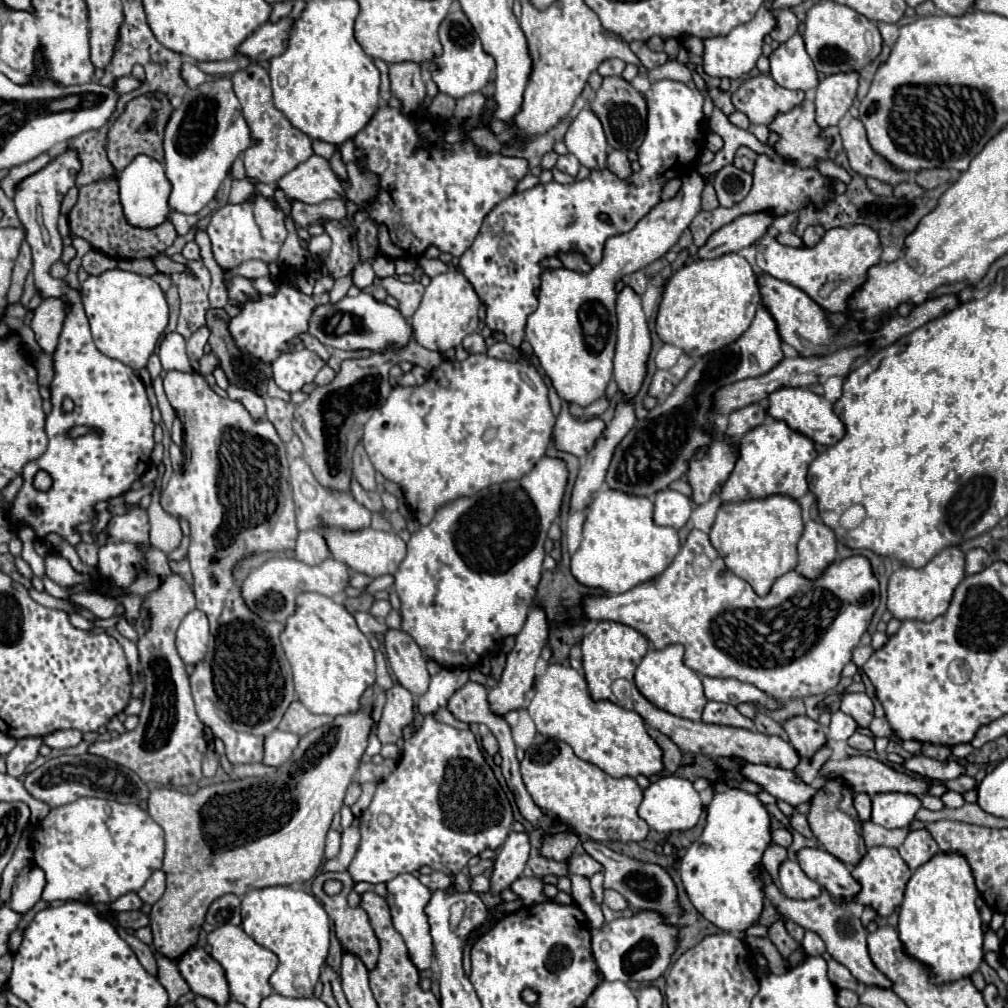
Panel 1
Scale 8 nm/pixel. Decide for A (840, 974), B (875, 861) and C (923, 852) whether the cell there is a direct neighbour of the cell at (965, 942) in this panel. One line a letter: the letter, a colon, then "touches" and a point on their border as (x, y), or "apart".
A: apart
B: touches (904, 890)
C: touches (926, 862)

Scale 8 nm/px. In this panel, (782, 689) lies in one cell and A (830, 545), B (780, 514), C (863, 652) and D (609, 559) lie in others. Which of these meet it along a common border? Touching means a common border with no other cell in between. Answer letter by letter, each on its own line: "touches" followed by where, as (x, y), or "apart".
A: touches (819, 573)
B: touches (738, 575)
C: touches (853, 651)
D: touches (644, 581)

